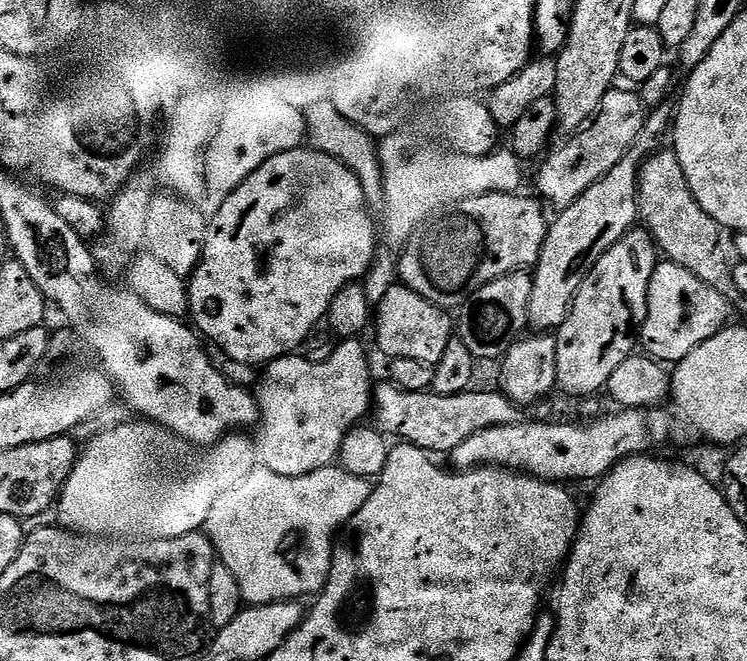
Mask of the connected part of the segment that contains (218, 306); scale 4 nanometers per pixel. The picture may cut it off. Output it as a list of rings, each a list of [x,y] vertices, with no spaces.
[[[301,146],[270,158],[262,166],[258,166],[258,170],[254,170],[254,174],[250,174],[250,178],[246,178],[246,182],[242,182],[242,186],[238,186],[238,190],[234,190],[230,198],[226,198],[226,202],[222,202],[222,206],[208,221],[204,253],[200,264],[192,271],[187,281],[191,323],[205,341],[213,340],[236,364],[267,366],[274,360],[295,353],[299,349],[296,347],[315,330],[316,323],[319,320],[321,323],[327,317],[330,302],[334,302],[334,294],[338,294],[338,290],[342,290],[347,284],[363,281],[367,277],[378,251],[378,224],[377,221],[376,224],[372,221],[371,215],[373,216],[373,213],[362,194],[360,180],[346,166],[342,166],[342,162],[308,146]]]

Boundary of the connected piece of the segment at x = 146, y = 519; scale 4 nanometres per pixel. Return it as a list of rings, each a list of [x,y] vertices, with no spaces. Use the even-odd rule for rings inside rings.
[[[136,423],[140,424],[120,424],[117,428],[108,428],[98,433],[85,448],[83,445],[70,478],[60,492],[59,527],[97,538],[161,540],[198,532],[207,525],[218,488],[215,488],[214,477],[208,471],[201,453],[181,436],[161,428],[159,424]]]

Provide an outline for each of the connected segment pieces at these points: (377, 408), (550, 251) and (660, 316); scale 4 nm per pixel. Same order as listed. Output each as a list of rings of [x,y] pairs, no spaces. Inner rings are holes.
[[[385,382],[385,384],[377,383],[374,388],[370,412],[373,417],[376,415],[376,420],[374,420],[375,427],[389,437],[395,438],[395,436],[400,436],[396,438],[399,438],[403,443],[418,446],[429,454],[437,454],[436,452],[451,454],[455,448],[462,446],[462,442],[466,442],[466,438],[470,438],[470,434],[478,434],[478,430],[490,430],[490,426],[506,426],[507,424],[521,423],[521,405],[513,402],[509,396],[505,396],[499,390],[493,390],[493,392],[474,391],[467,390],[458,394],[440,396],[433,390],[427,392],[407,392],[391,382]]]
[[[668,106],[653,108],[647,113],[644,128],[638,134],[636,143],[582,198],[578,198],[570,207],[563,209],[560,216],[551,221],[544,245],[541,247],[539,260],[534,265],[532,293],[528,307],[529,325],[537,333],[555,333],[566,322],[572,309],[572,300],[578,294],[586,274],[592,267],[628,232],[631,232],[638,220],[636,210],[636,191],[640,177],[640,165],[661,147],[660,139],[669,135],[674,124],[673,109]]]
[[[671,262],[657,263],[650,278],[646,322],[638,333],[639,347],[653,360],[675,366],[690,354],[690,350],[702,346],[706,338],[714,338],[714,334],[726,327],[729,323],[728,303],[729,297],[694,278],[690,270],[682,270],[682,266]]]

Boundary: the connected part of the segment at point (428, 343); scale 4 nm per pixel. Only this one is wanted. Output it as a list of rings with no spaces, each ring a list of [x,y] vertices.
[[[397,286],[391,288],[374,308],[376,344],[388,358],[418,358],[418,362],[436,365],[446,351],[447,343],[454,337],[454,320],[445,309],[431,304],[414,290]]]

